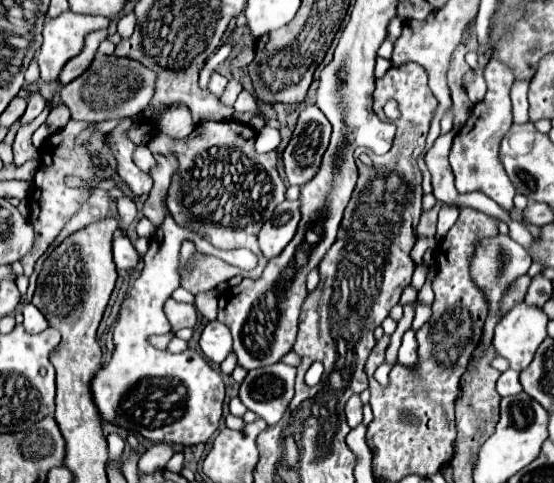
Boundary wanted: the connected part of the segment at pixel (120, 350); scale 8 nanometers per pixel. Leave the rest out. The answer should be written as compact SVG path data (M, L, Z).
M167 217L165 223L163 223L163 227L153 235L151 243L149 243L149 251L143 255L141 275L137 277L137 281L133 283L128 297L122 303L117 325L115 325L115 329L113 329L113 343L115 343L113 357L111 357L111 361L109 361L109 367L103 367L103 369L93 377L93 381L91 381L91 391L93 391L93 401L97 403L97 409L99 409L99 413L101 413L101 417L103 417L105 421L111 421L111 423L115 423L115 425L119 425L119 427L123 427L123 429L129 429L129 431L137 431L137 433L141 433L145 439L155 441L155 443L165 441L165 443L175 443L175 445L193 447L193 445L199 445L199 443L207 443L209 437L211 437L211 435L217 431L217 427L219 427L219 421L221 421L221 415L223 415L223 399L225 399L223 379L221 379L221 375L219 375L197 351L193 351L193 349L187 349L187 351L183 351L183 353L179 353L179 355L173 355L173 353L169 353L169 351L153 349L149 343L145 343L145 339L147 339L149 335L163 335L163 333L169 333L169 331L171 331L171 325L169 325L169 321L167 321L167 317L165 317L165 313L163 313L163 305L166 300L171 297L177 287L179 287L179 283L181 283L181 275L179 275L179 247L181 247L181 241L187 239L187 235L189 235L189 237L197 237L197 235L193 235L193 231L183 229L181 225L177 225L171 217Z

